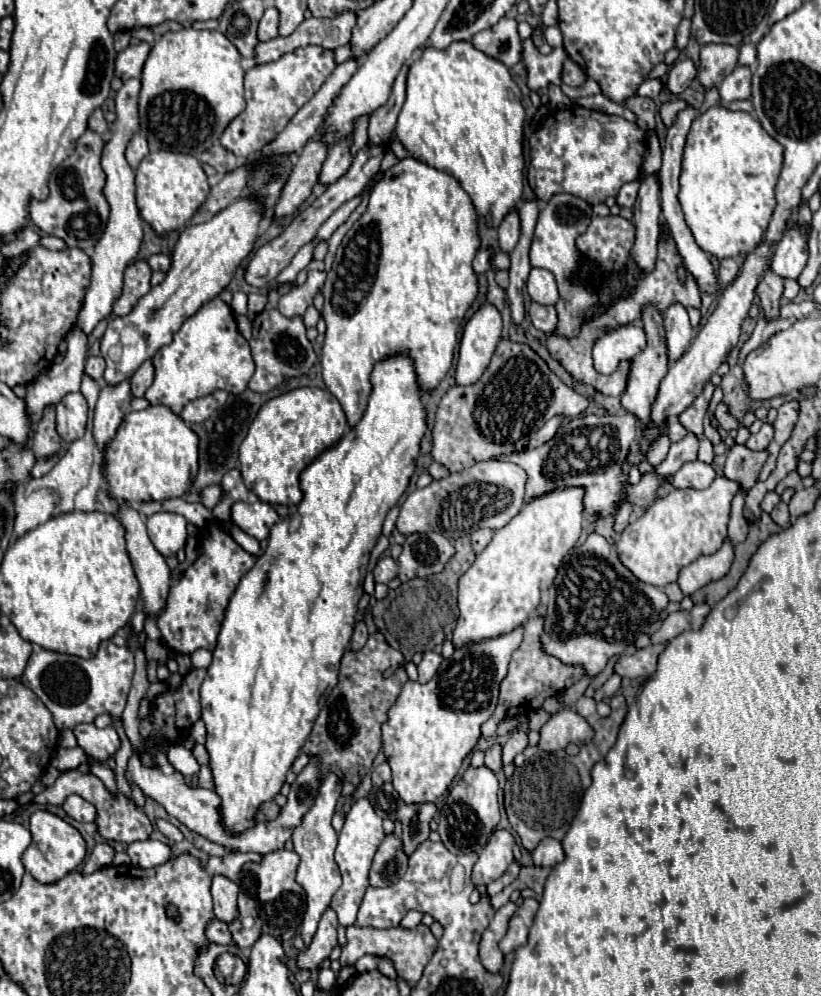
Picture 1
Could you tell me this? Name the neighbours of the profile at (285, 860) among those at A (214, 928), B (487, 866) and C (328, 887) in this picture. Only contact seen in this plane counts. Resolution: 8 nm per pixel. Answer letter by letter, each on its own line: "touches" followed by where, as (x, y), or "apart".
A: touches (229, 934)
B: apart
C: touches (301, 886)

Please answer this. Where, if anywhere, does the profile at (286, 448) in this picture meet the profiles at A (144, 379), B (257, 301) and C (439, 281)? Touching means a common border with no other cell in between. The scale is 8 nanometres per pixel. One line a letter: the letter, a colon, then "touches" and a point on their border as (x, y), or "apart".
A: apart
B: apart
C: touches (339, 404)

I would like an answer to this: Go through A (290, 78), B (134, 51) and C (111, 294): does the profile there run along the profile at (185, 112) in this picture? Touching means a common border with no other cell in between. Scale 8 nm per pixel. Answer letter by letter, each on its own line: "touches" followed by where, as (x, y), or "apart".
A: touches (241, 111)
B: touches (145, 62)
C: touches (138, 105)

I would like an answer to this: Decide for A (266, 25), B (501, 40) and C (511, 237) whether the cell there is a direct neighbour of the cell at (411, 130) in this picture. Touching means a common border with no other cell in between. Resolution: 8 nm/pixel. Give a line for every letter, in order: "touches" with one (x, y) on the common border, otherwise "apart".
A: apart
B: touches (489, 55)
C: touches (505, 215)

